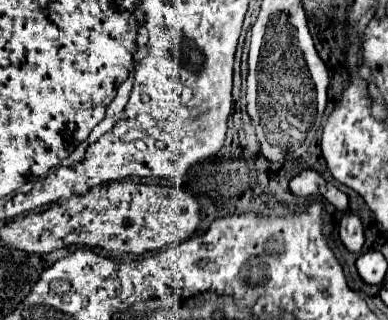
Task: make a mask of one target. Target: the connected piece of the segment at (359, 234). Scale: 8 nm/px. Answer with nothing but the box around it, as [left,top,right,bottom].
[339,213,365,253]

